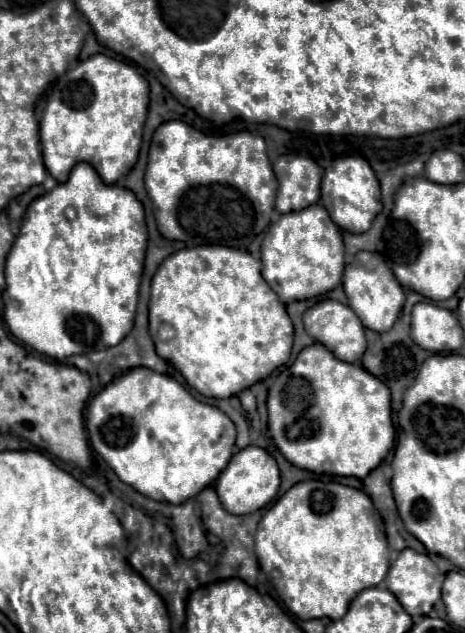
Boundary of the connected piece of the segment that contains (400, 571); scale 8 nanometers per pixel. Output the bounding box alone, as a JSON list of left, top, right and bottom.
[386,549,442,617]

